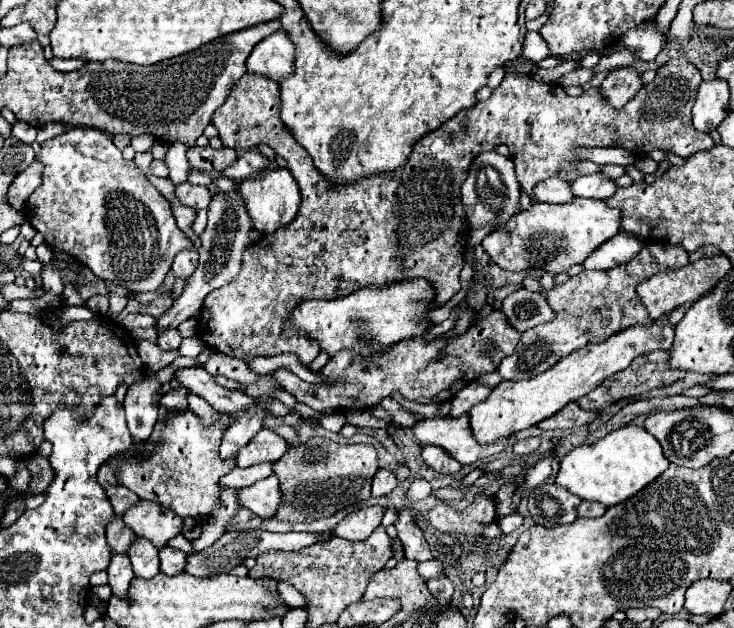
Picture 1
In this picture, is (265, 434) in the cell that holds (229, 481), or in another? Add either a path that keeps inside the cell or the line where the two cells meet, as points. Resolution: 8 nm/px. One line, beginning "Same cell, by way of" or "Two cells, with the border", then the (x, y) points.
Two cells, with the border (236, 467), (238, 467), (239, 469), (248, 469), (249, 467), (260, 465), (263, 463), (273, 463)

